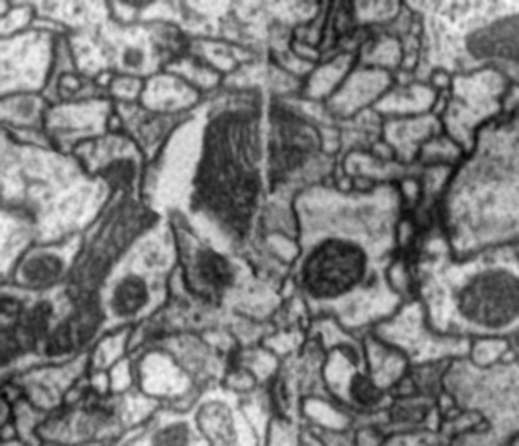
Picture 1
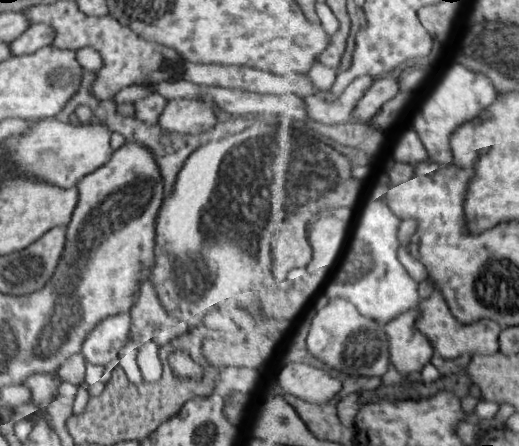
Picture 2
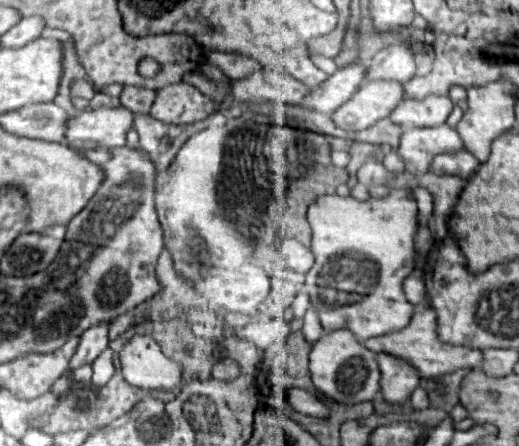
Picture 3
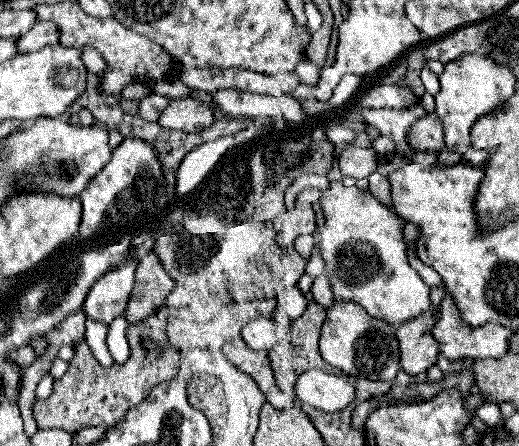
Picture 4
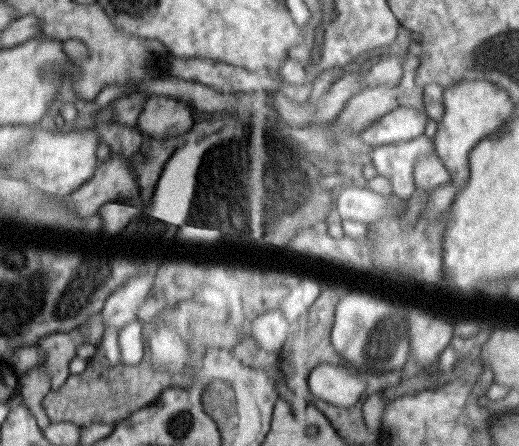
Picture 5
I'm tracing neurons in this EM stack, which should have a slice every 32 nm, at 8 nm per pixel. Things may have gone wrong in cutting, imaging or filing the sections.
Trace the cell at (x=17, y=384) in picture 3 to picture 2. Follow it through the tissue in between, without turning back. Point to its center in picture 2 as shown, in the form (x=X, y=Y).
(x=44, y=387)

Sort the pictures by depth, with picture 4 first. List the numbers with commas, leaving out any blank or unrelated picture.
4, 2, 5, 1, 3

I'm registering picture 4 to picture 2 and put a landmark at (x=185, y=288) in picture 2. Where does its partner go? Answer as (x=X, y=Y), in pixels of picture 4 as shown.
(x=190, y=250)

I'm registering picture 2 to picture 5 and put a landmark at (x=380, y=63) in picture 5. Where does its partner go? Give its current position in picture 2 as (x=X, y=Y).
(x=412, y=74)

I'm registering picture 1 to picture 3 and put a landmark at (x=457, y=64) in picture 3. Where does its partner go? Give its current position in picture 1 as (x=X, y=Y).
(x=442, y=54)

